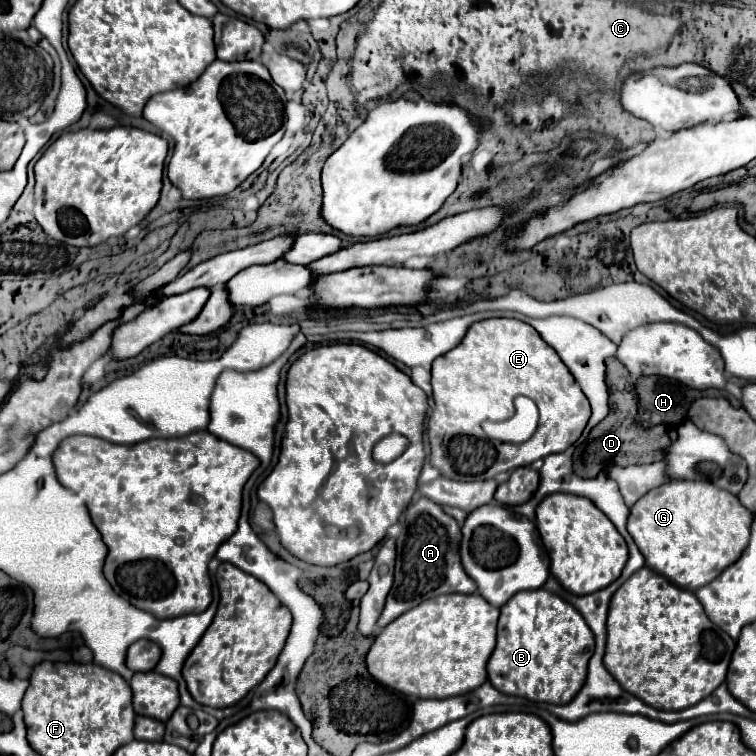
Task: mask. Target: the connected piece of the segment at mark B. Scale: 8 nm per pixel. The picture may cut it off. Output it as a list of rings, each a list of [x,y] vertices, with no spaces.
[[[523,591],[501,607],[497,647],[487,663],[491,685],[507,695],[565,705],[583,687],[595,639],[581,613],[551,591]]]

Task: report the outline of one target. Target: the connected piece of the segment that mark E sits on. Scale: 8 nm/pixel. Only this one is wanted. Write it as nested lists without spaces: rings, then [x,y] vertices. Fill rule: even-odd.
[[[485,319],[485,321],[473,323],[467,329],[463,341],[455,349],[447,351],[445,355],[433,361],[431,375],[433,375],[431,387],[433,387],[435,407],[427,421],[427,427],[429,427],[427,435],[431,445],[429,463],[437,467],[441,475],[447,479],[455,479],[455,481],[493,479],[497,473],[531,465],[533,461],[543,459],[551,453],[561,453],[579,439],[581,431],[585,429],[591,417],[591,407],[587,397],[583,395],[581,387],[577,385],[569,369],[559,359],[559,355],[539,337],[539,333],[531,325],[519,319]],[[517,395],[531,397],[539,409],[539,427],[533,433],[533,437],[519,445],[509,445],[509,443],[501,443],[485,437],[479,423],[503,421],[511,417],[515,411],[513,399]]]

